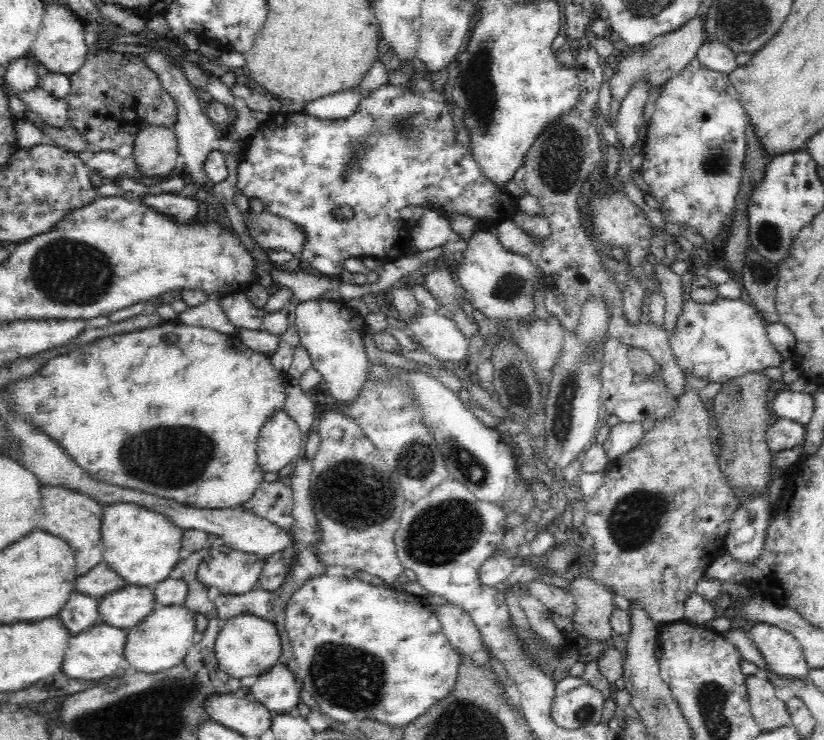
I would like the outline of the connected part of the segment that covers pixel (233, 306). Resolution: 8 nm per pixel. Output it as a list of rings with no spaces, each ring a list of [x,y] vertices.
[[[245,293],[230,294],[219,298],[222,309],[235,327],[260,330],[265,315],[264,309],[255,307],[248,301]]]

